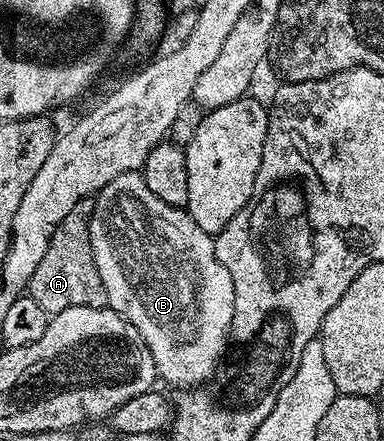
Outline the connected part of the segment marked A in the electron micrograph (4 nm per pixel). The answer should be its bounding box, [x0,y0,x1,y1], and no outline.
[27,200,107,314]

